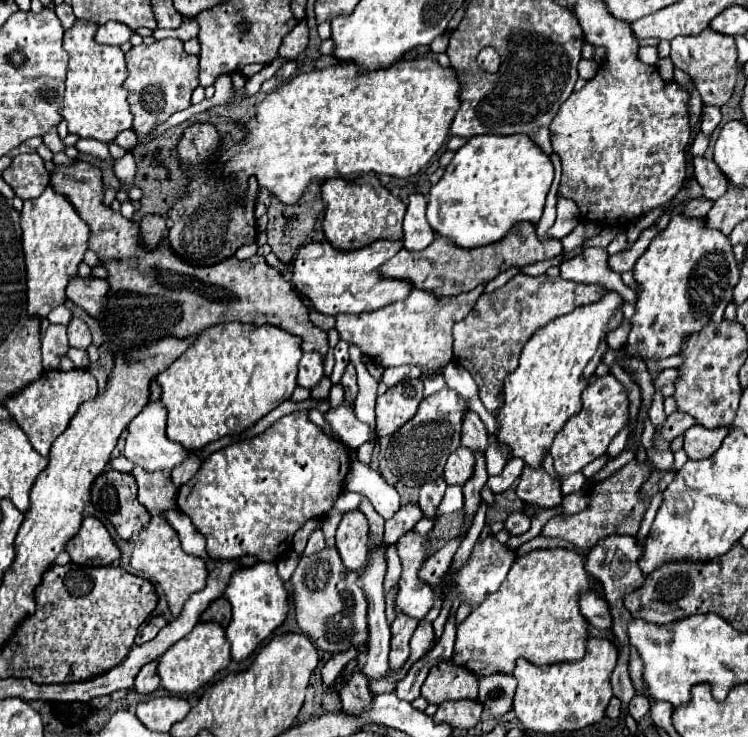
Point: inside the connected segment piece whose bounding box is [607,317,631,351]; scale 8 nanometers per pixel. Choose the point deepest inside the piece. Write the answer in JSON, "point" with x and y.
{"point":[617,338]}

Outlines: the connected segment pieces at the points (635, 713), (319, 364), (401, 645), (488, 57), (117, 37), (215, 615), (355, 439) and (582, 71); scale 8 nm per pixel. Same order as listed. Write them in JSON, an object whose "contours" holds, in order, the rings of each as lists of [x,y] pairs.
{"contours":[[[[635,695],[635,697],[631,699],[631,703],[629,703],[629,715],[631,715],[635,721],[639,721],[639,719],[643,719],[647,713],[649,713],[649,699],[643,697],[643,695]]],[[[303,353],[303,359],[299,363],[299,375],[297,375],[297,383],[305,389],[313,389],[319,385],[319,381],[323,379],[323,359],[319,357],[319,353]]],[[[405,615],[395,617],[391,623],[391,653],[389,653],[389,667],[401,669],[409,657],[409,639],[417,627],[415,619],[407,619]]],[[[487,47],[487,49],[483,49],[483,51],[479,53],[477,63],[479,63],[479,67],[483,67],[485,71],[497,71],[497,69],[499,69],[499,53],[497,53],[495,49]]],[[[105,23],[97,27],[95,33],[95,41],[101,45],[121,45],[125,41],[129,41],[129,37],[133,35],[133,31],[129,27],[121,27],[121,23]]],[[[227,599],[213,601],[207,611],[203,611],[201,621],[217,621],[221,627],[227,627],[231,621],[231,605]]],[[[345,401],[339,407],[326,412],[325,419],[327,419],[332,429],[337,431],[337,435],[341,437],[341,441],[347,447],[357,449],[359,445],[363,445],[367,441],[377,443],[375,431],[367,423],[359,421],[355,417],[354,407]]],[[[581,59],[581,61],[579,61],[579,77],[591,79],[591,77],[595,75],[597,67],[599,67],[599,65],[597,65],[593,59]]]]}

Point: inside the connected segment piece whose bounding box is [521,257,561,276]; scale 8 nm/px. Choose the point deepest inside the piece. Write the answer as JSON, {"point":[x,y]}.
{"point":[538,268]}

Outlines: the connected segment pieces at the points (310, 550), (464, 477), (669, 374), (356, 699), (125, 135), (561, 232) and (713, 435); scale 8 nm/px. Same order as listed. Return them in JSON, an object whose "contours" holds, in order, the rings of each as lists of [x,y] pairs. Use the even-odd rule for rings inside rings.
{"contours":[[[[315,529],[315,531],[309,535],[309,541],[307,541],[307,547],[305,547],[305,553],[303,553],[303,555],[313,555],[313,553],[321,551],[323,547],[325,547],[323,531],[321,531],[321,529]]],[[[459,447],[459,451],[455,451],[451,459],[447,459],[443,477],[447,485],[465,485],[471,479],[473,469],[475,469],[475,455],[471,455],[467,447]]],[[[665,369],[665,371],[655,379],[655,387],[659,387],[665,397],[671,397],[673,391],[675,391],[675,379],[679,379],[679,371],[677,371],[677,369]]],[[[353,671],[351,675],[345,677],[345,681],[347,683],[343,683],[339,689],[343,709],[359,715],[359,711],[363,711],[363,707],[367,707],[367,703],[371,703],[373,699],[367,689],[369,679],[361,671]]],[[[123,131],[123,133],[119,133],[119,139],[115,139],[115,143],[129,151],[129,149],[133,149],[139,143],[139,139],[137,139],[135,131]]],[[[557,199],[557,221],[549,229],[549,235],[555,239],[567,237],[579,223],[579,209],[569,199]]],[[[695,425],[685,433],[683,449],[689,455],[689,459],[695,459],[695,461],[707,459],[711,453],[715,453],[721,447],[727,433],[729,433],[727,427],[711,431],[703,425]]]]}

